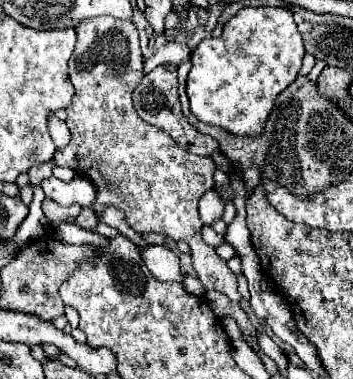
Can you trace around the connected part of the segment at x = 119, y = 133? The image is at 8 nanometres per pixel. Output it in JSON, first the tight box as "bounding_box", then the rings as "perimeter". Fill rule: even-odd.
{"bounding_box":[54,16,242,302],"perimeter":[[[110,16],[84,20],[76,28],[78,42],[70,58],[70,82],[74,84],[74,98],[66,108],[66,124],[72,132],[72,140],[66,148],[54,154],[58,166],[68,166],[82,178],[86,178],[96,188],[96,200],[92,210],[102,214],[108,206],[118,208],[124,214],[124,220],[136,232],[158,232],[166,234],[172,240],[184,240],[190,246],[194,268],[206,290],[218,290],[234,302],[242,302],[242,296],[236,288],[236,276],[226,266],[212,246],[202,240],[202,218],[198,214],[198,200],[206,190],[214,188],[214,162],[212,158],[194,156],[174,144],[174,140],[160,128],[146,124],[134,110],[132,92],[144,78],[144,56],[140,50],[138,30],[128,20],[114,20]]]}

